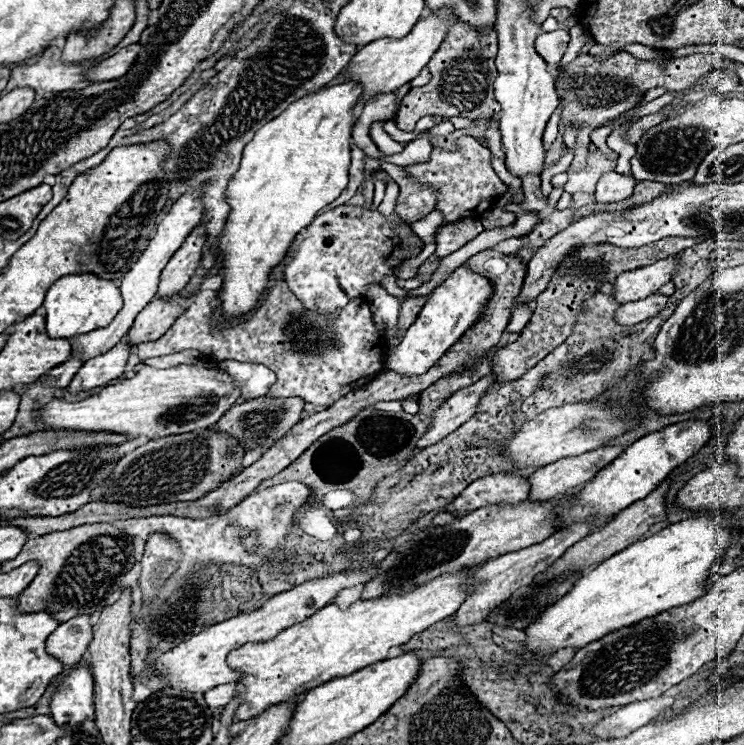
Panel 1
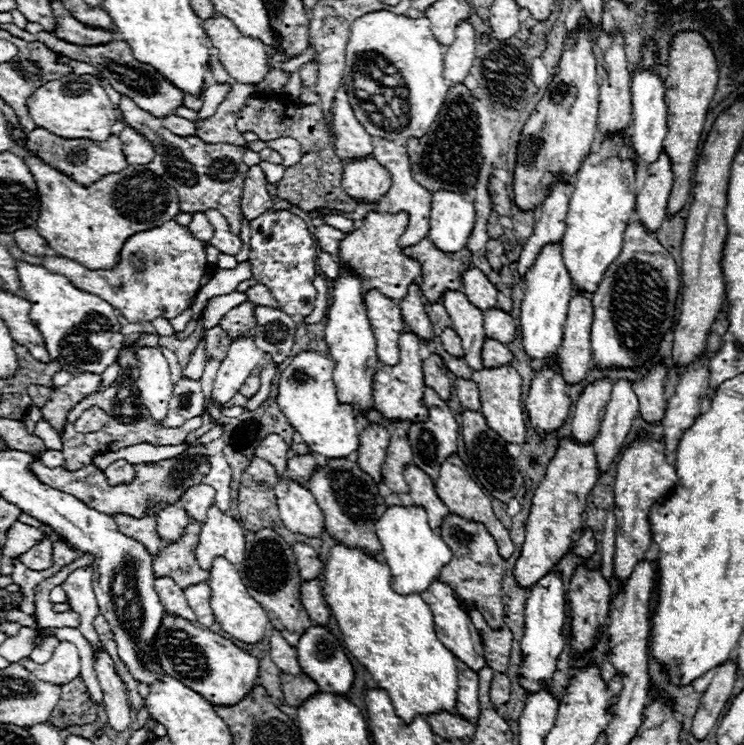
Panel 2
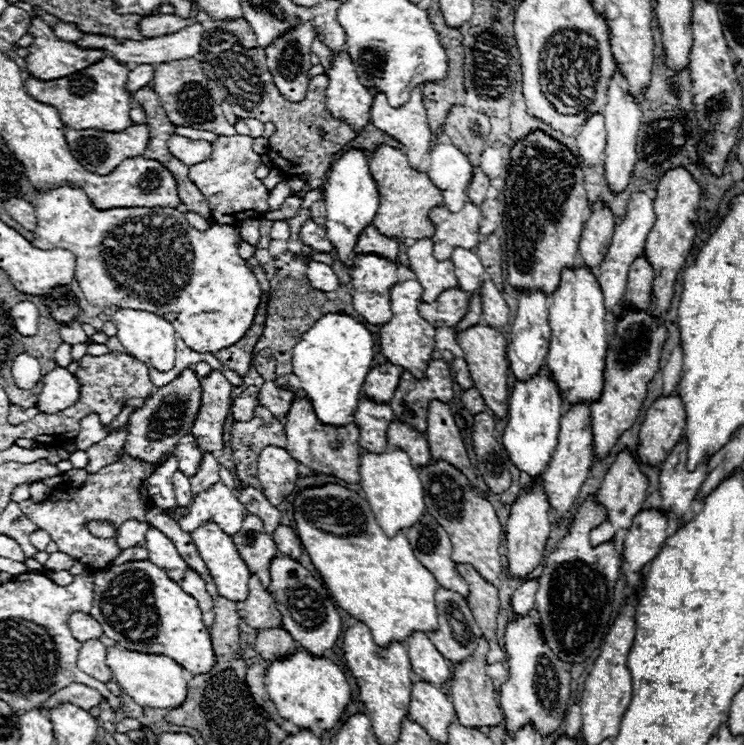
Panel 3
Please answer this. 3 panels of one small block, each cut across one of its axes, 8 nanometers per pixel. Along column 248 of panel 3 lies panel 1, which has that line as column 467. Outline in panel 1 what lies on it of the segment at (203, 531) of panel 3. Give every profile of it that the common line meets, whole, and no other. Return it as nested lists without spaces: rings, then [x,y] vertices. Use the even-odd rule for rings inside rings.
[[[460,570],[456,574],[444,574],[436,580],[430,580],[424,586],[414,588],[408,594],[402,596],[380,596],[374,600],[356,600],[348,608],[338,608],[336,604],[320,608],[316,614],[306,618],[304,622],[298,622],[286,630],[282,630],[276,638],[262,642],[262,644],[244,644],[242,648],[228,654],[228,666],[232,670],[240,672],[240,680],[236,682],[236,690],[232,698],[238,698],[238,710],[234,718],[238,722],[252,720],[260,714],[264,714],[272,704],[280,704],[280,700],[292,700],[292,696],[298,696],[300,692],[308,692],[320,684],[326,684],[328,680],[334,680],[338,676],[348,676],[360,668],[366,668],[368,664],[380,662],[386,658],[388,650],[392,646],[406,644],[414,634],[424,632],[432,624],[452,616],[460,602],[466,598],[466,590],[462,584],[472,576],[474,570]]]

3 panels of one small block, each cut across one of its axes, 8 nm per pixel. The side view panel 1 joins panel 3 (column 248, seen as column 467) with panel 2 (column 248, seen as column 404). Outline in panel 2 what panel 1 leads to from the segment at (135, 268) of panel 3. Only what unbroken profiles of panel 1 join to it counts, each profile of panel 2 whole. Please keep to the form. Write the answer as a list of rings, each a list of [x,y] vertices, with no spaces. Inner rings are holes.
[[[238,336],[230,342],[228,354],[218,368],[214,384],[214,400],[226,404],[250,376],[250,372],[264,360],[266,352],[256,348],[254,336]]]

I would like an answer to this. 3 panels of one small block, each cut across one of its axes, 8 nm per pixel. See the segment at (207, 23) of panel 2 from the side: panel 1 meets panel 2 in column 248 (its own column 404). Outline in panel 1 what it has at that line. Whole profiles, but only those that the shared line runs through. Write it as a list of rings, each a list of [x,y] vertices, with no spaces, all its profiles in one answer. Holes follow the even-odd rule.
[[[442,10],[438,14],[430,14],[422,20],[416,22],[412,32],[402,38],[402,40],[392,40],[392,38],[380,38],[376,42],[370,42],[362,50],[356,52],[356,56],[350,60],[350,64],[344,68],[346,80],[360,80],[362,84],[362,96],[360,96],[360,106],[366,102],[374,100],[380,92],[394,92],[402,84],[410,82],[412,76],[416,76],[432,58],[436,48],[440,48],[448,28],[456,24],[456,18],[450,10]]]

